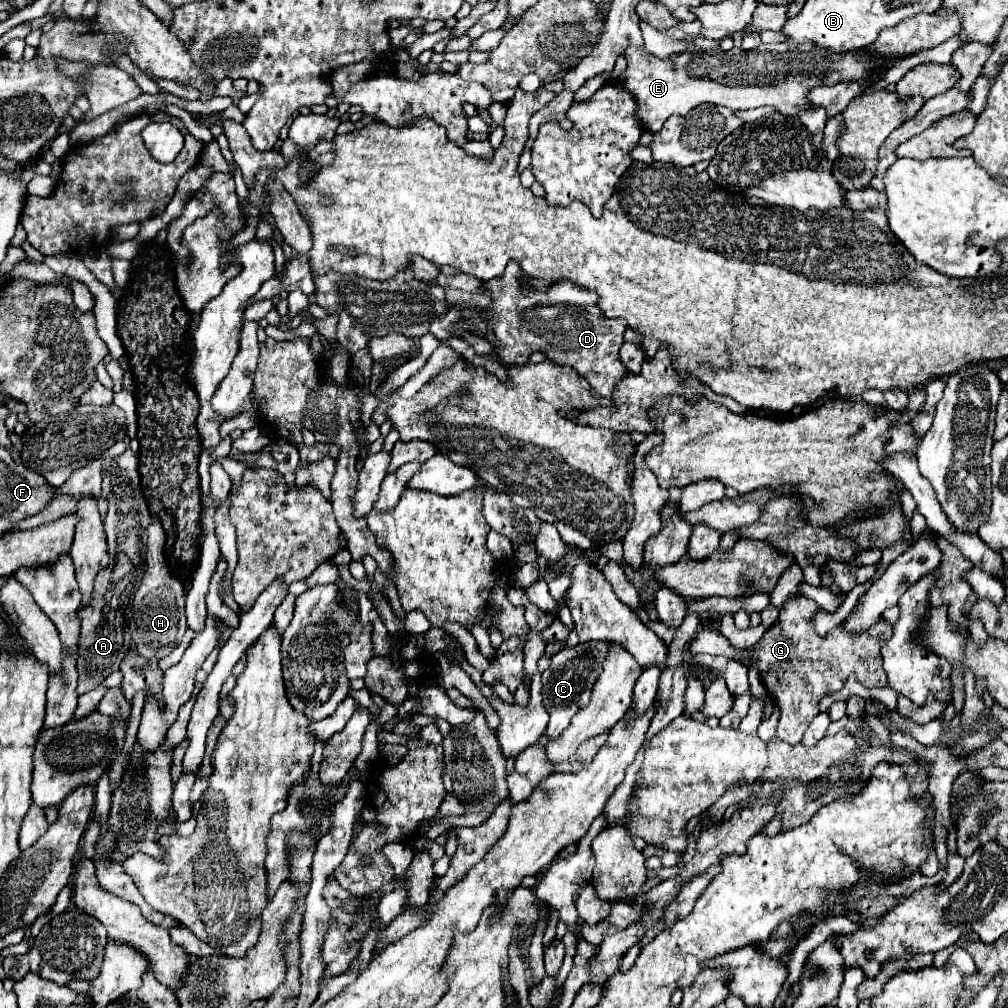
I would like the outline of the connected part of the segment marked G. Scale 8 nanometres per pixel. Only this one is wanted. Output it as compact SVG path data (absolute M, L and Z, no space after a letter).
M794 595L784 601L780 607L778 621L764 633L764 637L750 647L754 659L742 661L748 669L756 669L762 677L762 683L780 709L780 721L776 737L798 745L810 721L818 715L818 705L824 697L834 691L840 691L844 681L850 675L856 675L856 681L866 689L886 687L886 673L882 669L880 649L894 635L892 625L880 619L866 633L846 633L842 625L836 625L828 635L820 637L814 631L814 615L822 609L808 597Z

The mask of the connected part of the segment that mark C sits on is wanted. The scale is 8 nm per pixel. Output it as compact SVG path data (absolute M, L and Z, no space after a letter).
M586 641L578 647L564 647L558 653L550 655L550 667L542 673L542 703L550 715L548 737L554 739L562 733L578 709L582 709L592 695L592 687L602 673L606 653L610 651L610 641Z

